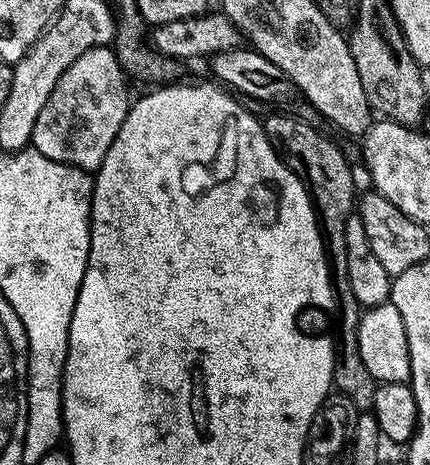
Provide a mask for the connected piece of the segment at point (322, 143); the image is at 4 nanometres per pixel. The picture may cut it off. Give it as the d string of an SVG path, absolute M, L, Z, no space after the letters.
M272 113L269 117L265 116L263 122L266 135L277 155L308 188L308 195L312 198L320 222L332 274L332 291L336 299L334 316L336 325L340 328L334 333L336 358L332 384L335 392L345 393L356 404L357 410L371 410L378 382L372 378L370 371L366 371L366 363L362 363L362 355L358 351L356 328L360 322L362 307L358 299L354 299L354 291L350 288L350 275L346 268L346 219L354 216L354 206L358 201L356 181L352 178L352 165L348 162L347 155L323 133L323 128L305 121L303 116L291 117L288 113Z

